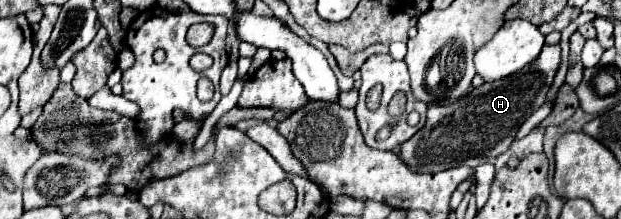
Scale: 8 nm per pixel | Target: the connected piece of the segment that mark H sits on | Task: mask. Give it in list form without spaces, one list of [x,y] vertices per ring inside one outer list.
[[[545,44],[541,56],[527,64],[527,68],[515,72],[515,76],[491,84],[485,82],[449,106],[429,104],[425,126],[411,140],[399,146],[399,158],[411,170],[425,174],[443,172],[465,158],[497,158],[513,144],[519,126],[545,102],[559,64],[561,48]]]

